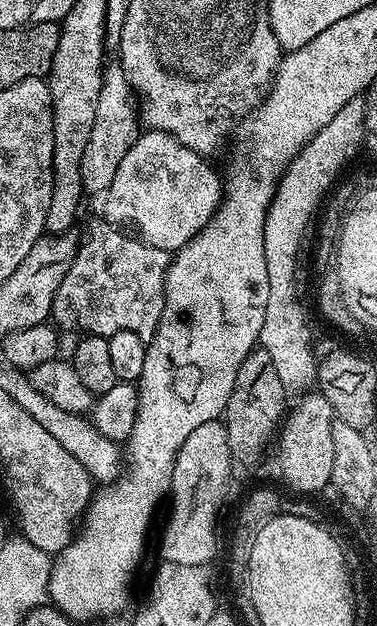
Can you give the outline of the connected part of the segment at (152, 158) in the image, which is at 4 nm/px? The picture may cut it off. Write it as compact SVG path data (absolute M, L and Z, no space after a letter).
M147 129L145 133L139 133L124 153L104 198L122 202L123 220L138 226L137 233L143 239L161 240L171 251L177 252L218 211L224 178L219 171L217 174L210 170L206 163L209 161L204 160L203 155L180 144L180 140L168 132Z

